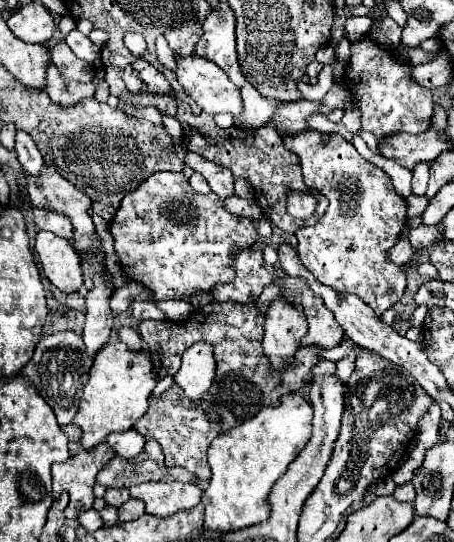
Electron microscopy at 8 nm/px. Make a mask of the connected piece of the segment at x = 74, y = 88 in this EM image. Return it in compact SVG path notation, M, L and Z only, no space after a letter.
M50 65L48 69L48 77L46 77L46 93L48 97L62 105L62 107L70 107L76 105L78 101L86 99L86 97L94 97L96 95L96 87L98 87L100 77L96 77L90 83L76 83L76 81L66 81L54 65Z

